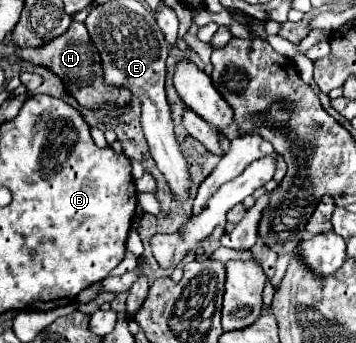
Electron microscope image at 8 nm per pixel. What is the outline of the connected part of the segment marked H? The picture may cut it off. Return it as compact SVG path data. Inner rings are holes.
M73 21L69 31L65 31L61 37L53 39L51 43L43 45L41 49L25 49L25 57L29 57L29 63L41 65L49 71L53 71L65 85L65 91L77 99L77 103L85 109L99 111L99 109L117 109L119 113L129 107L133 95L127 89L117 89L111 85L105 85L103 73L101 73L101 57L93 41L89 39L89 33L83 23Z

